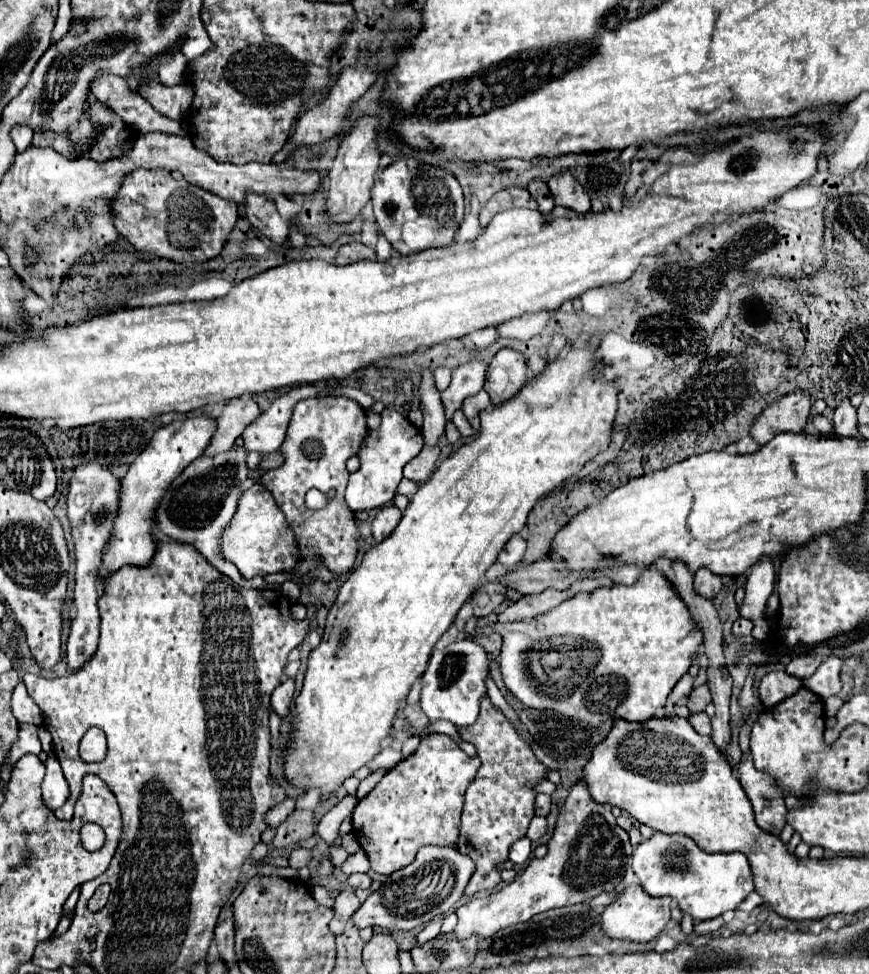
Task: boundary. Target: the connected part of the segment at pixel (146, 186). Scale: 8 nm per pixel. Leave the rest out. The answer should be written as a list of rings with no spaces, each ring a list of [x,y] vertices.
[[[133,170],[113,202],[113,216],[119,234],[125,236],[139,252],[167,258],[183,266],[193,266],[215,258],[223,250],[225,240],[237,222],[237,204],[191,186],[185,180],[175,180],[167,170]]]

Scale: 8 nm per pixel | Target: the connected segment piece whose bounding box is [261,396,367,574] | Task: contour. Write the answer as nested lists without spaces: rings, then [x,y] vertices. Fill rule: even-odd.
[[[329,396],[329,404],[323,398],[305,398],[297,402],[287,426],[287,438],[279,448],[285,456],[285,464],[261,476],[261,484],[265,484],[265,488],[273,494],[277,506],[291,524],[297,544],[301,546],[301,556],[323,556],[325,566],[337,574],[351,570],[357,556],[355,514],[345,506],[343,500],[349,476],[345,462],[357,454],[365,432],[365,414],[357,402],[343,396]],[[311,488],[319,488],[321,492],[333,490],[335,496],[325,508],[309,510],[305,506],[305,494]]]

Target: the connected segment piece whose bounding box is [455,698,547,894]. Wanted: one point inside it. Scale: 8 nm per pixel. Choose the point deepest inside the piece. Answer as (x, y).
(498, 807)

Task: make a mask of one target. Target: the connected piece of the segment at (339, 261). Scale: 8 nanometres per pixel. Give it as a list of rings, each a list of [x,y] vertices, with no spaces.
[[[349,242],[349,244],[341,246],[337,256],[335,256],[337,266],[353,264],[353,262],[359,262],[359,260],[377,260],[377,256],[375,256],[375,252],[371,248],[367,248],[361,242]]]

